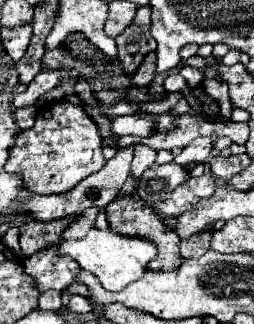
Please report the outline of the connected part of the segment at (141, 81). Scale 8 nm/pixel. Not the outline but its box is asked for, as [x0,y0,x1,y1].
[133,53,155,87]

